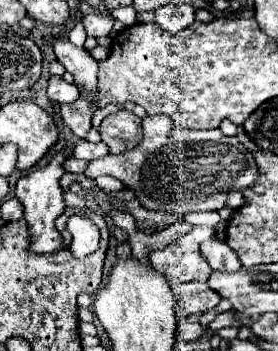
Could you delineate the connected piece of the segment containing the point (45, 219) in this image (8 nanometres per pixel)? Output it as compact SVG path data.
M68 152L56 154L48 166L42 170L30 172L26 178L20 178L16 184L16 198L24 204L24 220L28 224L28 234L30 234L30 252L32 254L48 254L48 252L58 252L64 248L62 236L54 226L54 220L64 212L66 204L62 200L62 188L60 188L60 176L64 174L62 162L66 160Z

